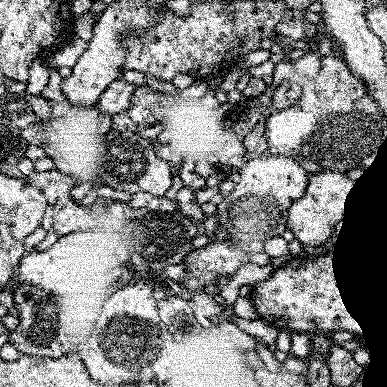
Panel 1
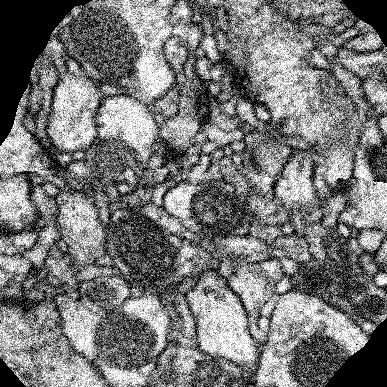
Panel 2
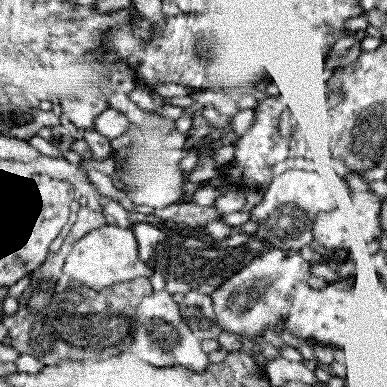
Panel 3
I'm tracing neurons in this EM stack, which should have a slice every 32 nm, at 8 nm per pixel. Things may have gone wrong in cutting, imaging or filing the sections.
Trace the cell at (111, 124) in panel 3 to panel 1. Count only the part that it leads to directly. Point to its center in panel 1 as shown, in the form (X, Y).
(116, 98)

